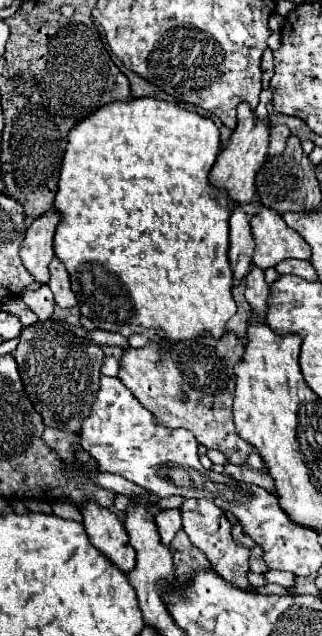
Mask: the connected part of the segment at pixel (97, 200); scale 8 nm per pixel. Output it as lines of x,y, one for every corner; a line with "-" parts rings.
139,97
133,101
113,101
105,103
83,121
79,121
67,135
67,147
63,153
63,163
57,181
57,195
55,195
55,211
59,211
61,221
55,231
53,251
59,261
63,261
69,279
71,291
77,297
77,307
83,317
91,319
97,329
117,331
125,337
133,333
141,333
145,329
163,329
165,339
169,343
177,343
183,339
191,339
203,335
205,331
213,333
213,337
221,337
225,333
227,321
235,315
237,305
231,297
231,265
227,261
227,233
229,233
229,215
231,215
231,201
227,195
209,185
207,175
217,159
219,153
219,129
209,117
201,117
191,113
175,103
161,101
155,97

